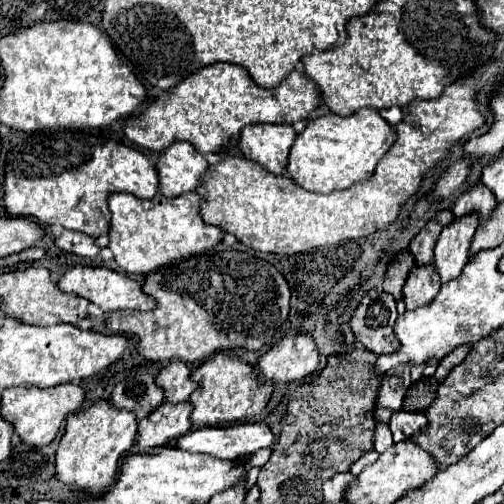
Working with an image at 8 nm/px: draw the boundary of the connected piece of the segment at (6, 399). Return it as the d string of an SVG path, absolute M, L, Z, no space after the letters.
M63 383L63 385L51 387L51 389L21 385L21 387L11 387L11 389L3 391L1 417L15 425L15 433L21 437L21 441L25 441L27 445L33 445L33 447L41 447L41 445L49 445L55 439L65 417L79 411L83 407L83 401L85 401L85 391L83 391L83 387L79 387L75 383Z

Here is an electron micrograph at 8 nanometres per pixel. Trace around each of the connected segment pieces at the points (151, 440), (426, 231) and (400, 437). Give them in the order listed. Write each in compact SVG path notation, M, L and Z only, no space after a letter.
M163 403L149 417L139 421L135 445L139 451L163 447L191 429L191 403Z
M439 211L439 213L417 233L417 237L411 241L409 251L413 253L415 263L417 263L419 267L433 261L433 249L435 249L437 237L439 237L439 233L443 231L443 227L447 227L451 221L453 221L453 213L451 213L451 211Z
M399 411L397 415L391 417L391 433L393 433L393 441L405 441L411 435L417 435L419 431L427 429L427 417L425 413L407 413L407 411Z

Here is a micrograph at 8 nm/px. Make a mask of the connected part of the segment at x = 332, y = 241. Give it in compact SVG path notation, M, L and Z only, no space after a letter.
M479 69L475 73L469 73L467 77L459 79L451 87L445 89L445 93L439 99L431 101L413 101L405 107L407 117L395 125L397 131L397 141L393 147L387 151L387 155L379 161L375 173L371 179L363 183L355 183L355 187L349 187L345 191L331 191L327 195L321 193L311 193L299 187L291 177L285 175L273 175L265 171L263 167L251 163L249 159L239 159L239 157L223 157L219 165L211 165L205 179L203 179L203 189L205 189L205 203L203 203L203 221L209 225L217 225L227 233L233 233L241 243L255 251L267 251L267 253L279 253L279 255L293 255L299 251L311 251L317 247L335 247L347 240L367 237L375 231L385 229L399 213L401 205L405 203L407 197L417 193L421 175L429 169L435 167L449 147L461 139L463 135L469 135L477 127L483 125L483 117L477 109L475 103L475 89L481 73L485 71Z

